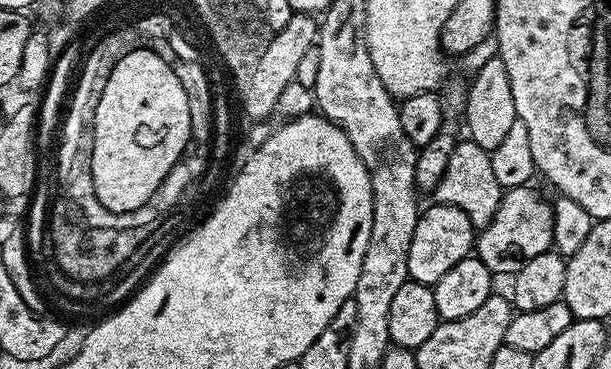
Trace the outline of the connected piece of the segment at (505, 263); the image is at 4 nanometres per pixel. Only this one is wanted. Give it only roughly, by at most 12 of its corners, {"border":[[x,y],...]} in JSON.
{"border":[[525,184],[506,190],[473,249],[514,275],[552,248],[555,210]]}

